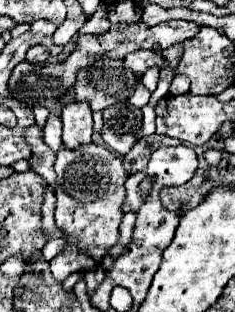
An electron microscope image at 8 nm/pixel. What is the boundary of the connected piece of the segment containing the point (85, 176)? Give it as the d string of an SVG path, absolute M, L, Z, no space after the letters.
M105 145L79 147L75 151L67 151L61 147L57 151L55 161L57 173L57 209L55 221L57 227L63 231L65 247L63 251L49 261L51 273L57 281L65 281L75 271L89 271L101 265L101 259L109 253L109 249L119 241L119 225L123 219L121 205L125 201L125 181L127 171L119 155L109 151Z

